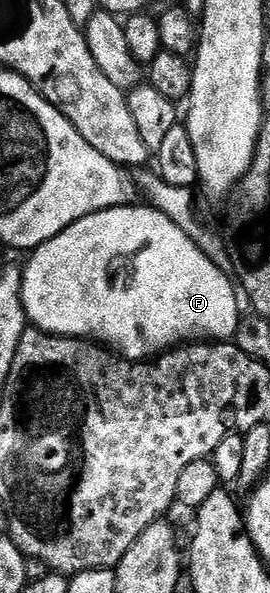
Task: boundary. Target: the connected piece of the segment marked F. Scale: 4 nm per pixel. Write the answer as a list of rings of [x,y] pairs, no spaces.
[[[153,205],[114,206],[110,210],[101,210],[89,214],[73,222],[68,229],[60,232],[52,240],[38,247],[29,255],[30,263],[22,274],[22,307],[26,309],[26,317],[31,327],[53,334],[60,338],[85,338],[99,344],[105,344],[109,349],[119,353],[123,358],[132,362],[153,359],[155,356],[173,350],[183,344],[193,343],[195,340],[230,340],[237,335],[240,313],[238,314],[238,294],[234,291],[231,279],[193,240],[184,233],[170,218],[169,214],[155,208]]]

